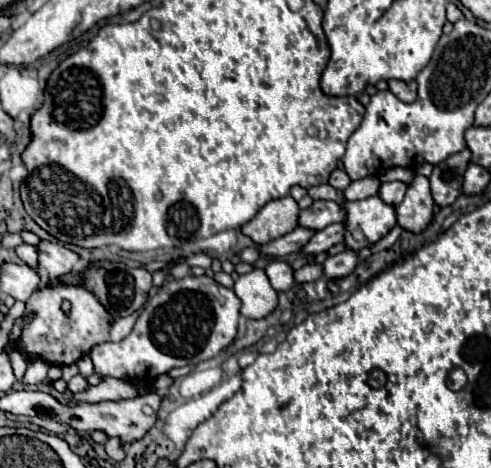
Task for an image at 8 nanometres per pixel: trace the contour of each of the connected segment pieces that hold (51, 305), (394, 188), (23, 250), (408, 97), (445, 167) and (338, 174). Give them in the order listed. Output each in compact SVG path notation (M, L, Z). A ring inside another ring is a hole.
M59 286L59 288L45 288L33 292L33 296L27 300L27 310L35 312L35 320L23 328L19 350L25 350L31 358L41 358L49 364L73 364L81 356L89 354L89 350L101 342L109 340L109 328L111 328L111 314L105 314L105 308L89 294L87 290L81 290L79 286ZM63 300L71 302L71 310L63 312L61 304Z
M385 182L379 186L379 198L389 206L397 206L403 200L405 192L407 186L403 182Z
M23 242L23 244L19 244L19 246L15 248L15 252L17 252L17 256L19 256L23 262L27 262L31 268L37 266L37 250L35 250L35 246Z
M389 80L389 90L401 98L403 102L413 102L415 96L417 96L417 82L411 80L411 82L403 82L403 80Z
M469 150L449 156L445 162L439 162L431 174L431 194L437 206L449 206L461 194L463 172L469 166Z
M333 170L331 176L329 176L329 184L337 190L337 192L343 192L347 186L349 186L351 178L345 174L345 170Z

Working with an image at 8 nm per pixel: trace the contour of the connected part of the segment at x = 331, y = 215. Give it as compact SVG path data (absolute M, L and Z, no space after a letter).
M317 200L299 212L299 226L309 230L323 230L333 222L341 222L341 218L345 218L345 214L341 214L339 202Z

